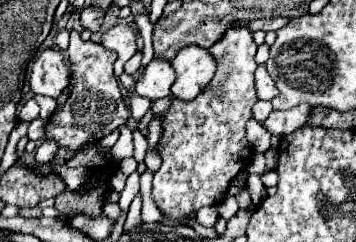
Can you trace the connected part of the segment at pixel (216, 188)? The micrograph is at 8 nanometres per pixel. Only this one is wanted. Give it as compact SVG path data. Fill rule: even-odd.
M242 27L228 29L224 39L212 45L208 51L216 61L216 75L204 87L204 91L192 101L172 99L172 105L160 113L162 135L158 141L158 153L162 157L162 167L154 173L154 201L156 205L174 221L180 215L196 215L196 211L204 205L218 205L226 197L230 181L244 169L246 165L246 149L250 151L250 143L246 139L246 123L252 117L252 105L258 101L254 87L254 71L258 63L254 61L258 45L252 39L252 33Z

